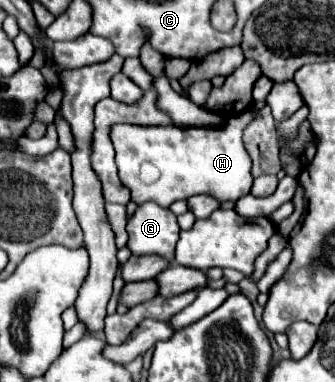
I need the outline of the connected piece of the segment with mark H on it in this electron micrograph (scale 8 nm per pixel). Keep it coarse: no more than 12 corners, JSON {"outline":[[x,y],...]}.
{"outline":[[113,126],[121,182],[137,204],[249,194],[241,134]]}

